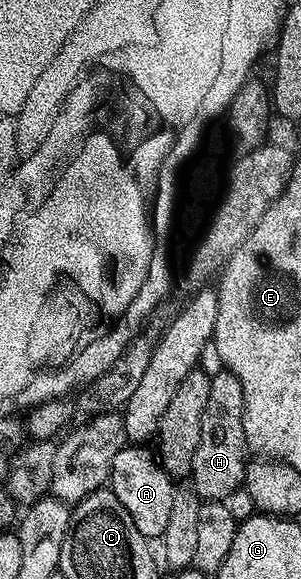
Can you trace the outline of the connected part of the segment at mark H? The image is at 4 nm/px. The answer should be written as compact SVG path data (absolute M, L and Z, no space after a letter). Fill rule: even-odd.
M225 370L210 377L208 406L204 406L200 426L200 446L192 458L192 488L206 502L224 502L233 491L243 487L248 463L244 438L244 394L240 382Z

